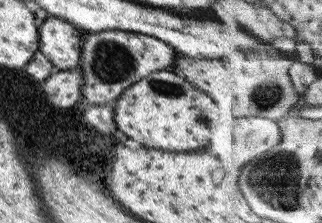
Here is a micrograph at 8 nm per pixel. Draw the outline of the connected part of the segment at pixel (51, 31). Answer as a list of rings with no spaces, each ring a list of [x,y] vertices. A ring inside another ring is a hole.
[[[46,17],[39,25],[39,51],[56,70],[77,70],[82,32],[63,19]]]

